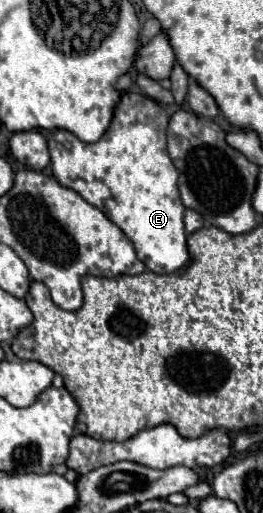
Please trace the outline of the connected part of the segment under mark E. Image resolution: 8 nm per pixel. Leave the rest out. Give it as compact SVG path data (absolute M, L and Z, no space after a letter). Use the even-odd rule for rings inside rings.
M127 91L115 107L109 129L97 143L81 143L69 131L57 131L47 139L55 179L101 209L127 235L137 257L153 273L173 273L189 263L183 227L185 207L177 189L179 171L167 155L167 121L161 103Z

